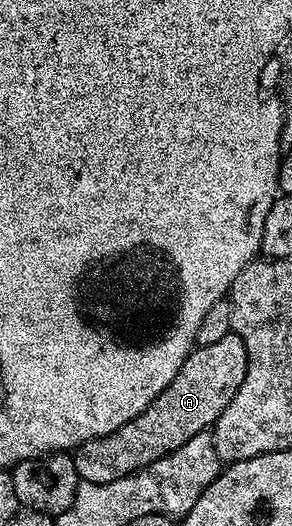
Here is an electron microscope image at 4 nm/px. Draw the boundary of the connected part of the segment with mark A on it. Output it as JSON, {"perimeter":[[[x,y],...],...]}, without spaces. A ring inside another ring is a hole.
{"perimeter":[[[230,331],[218,342],[193,348],[186,362],[182,362],[182,370],[178,370],[174,382],[170,382],[170,386],[166,386],[166,390],[162,390],[162,394],[158,394],[158,398],[154,398],[154,402],[150,402],[150,406],[146,406],[146,410],[142,410],[138,418],[130,418],[126,426],[118,426],[118,430],[90,442],[82,442],[76,447],[71,457],[81,481],[86,484],[109,484],[118,478],[126,478],[150,466],[150,462],[158,462],[158,458],[178,450],[178,446],[190,442],[194,434],[208,432],[222,414],[222,410],[230,406],[230,398],[238,394],[238,386],[242,386],[242,378],[246,378],[247,365],[246,346],[234,331]]]}

